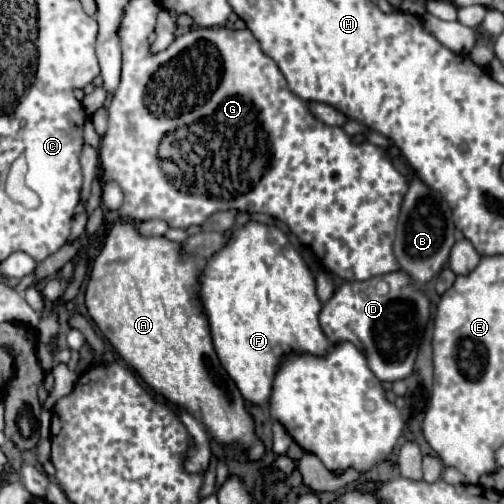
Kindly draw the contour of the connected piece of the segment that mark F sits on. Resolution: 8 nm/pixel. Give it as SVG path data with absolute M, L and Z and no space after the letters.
M247 221L241 227L233 227L229 241L207 259L205 269L199 273L199 303L207 315L213 347L221 365L251 403L267 403L271 373L275 373L275 361L279 361L283 349L311 349L311 353L329 351L331 343L319 325L321 301L315 293L315 277L277 225Z

